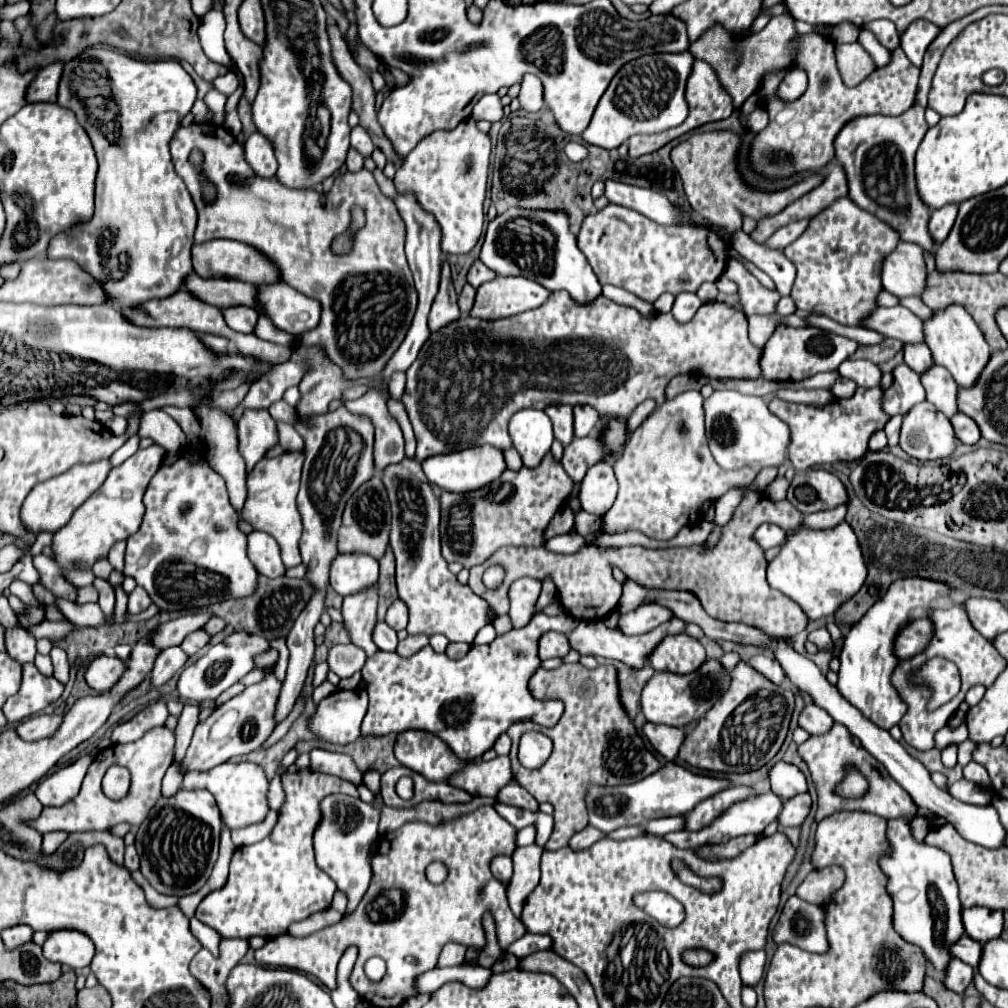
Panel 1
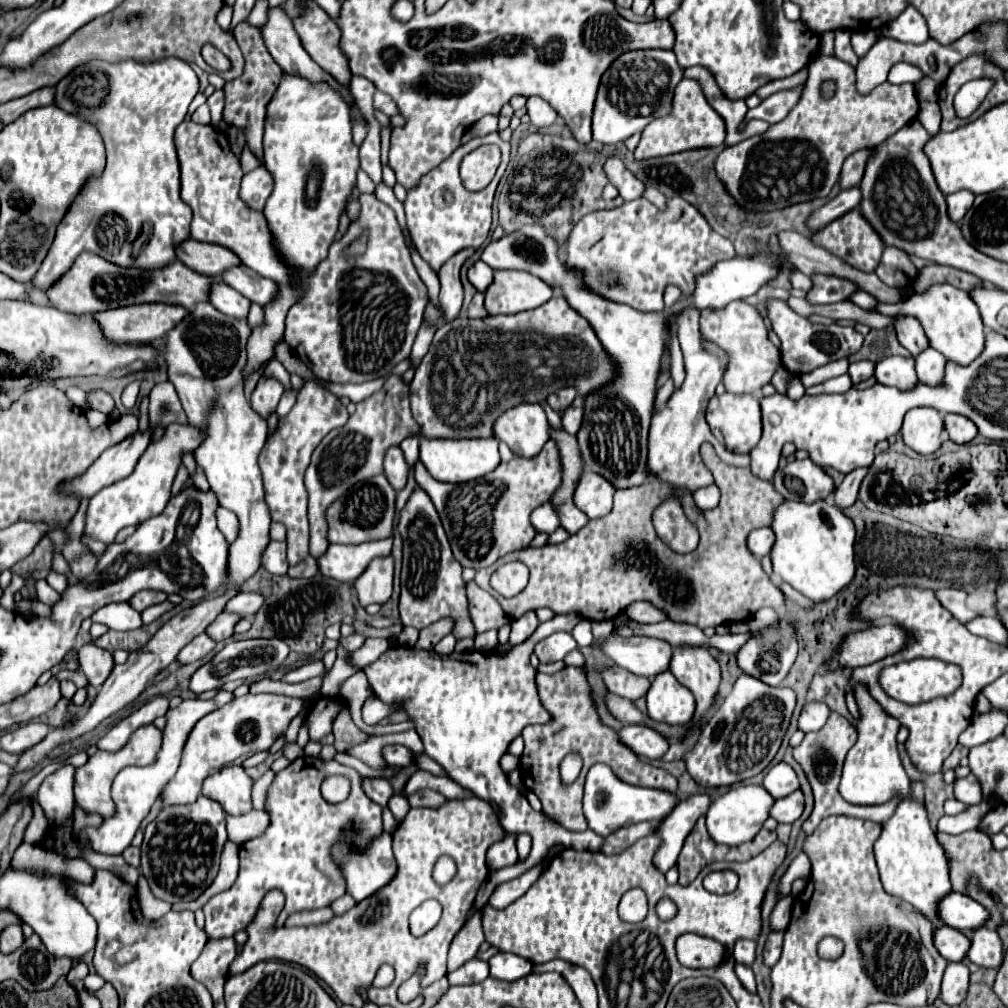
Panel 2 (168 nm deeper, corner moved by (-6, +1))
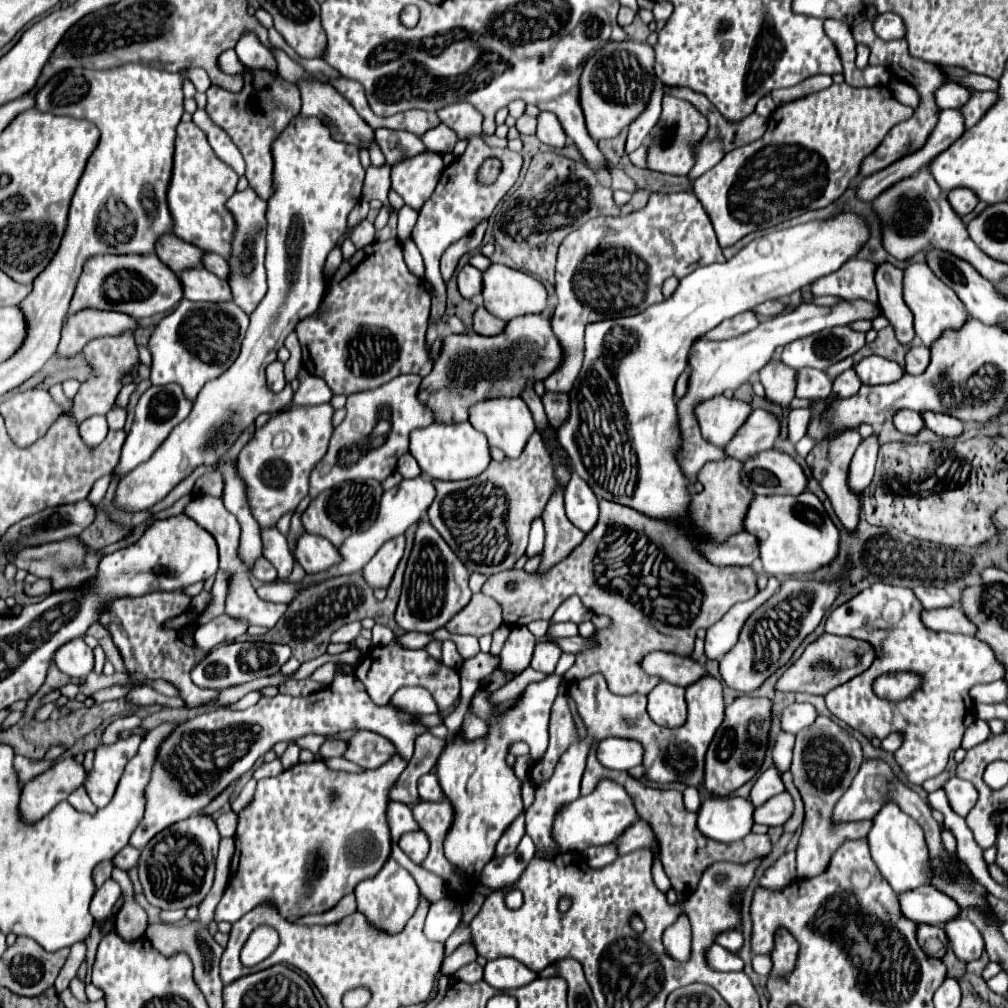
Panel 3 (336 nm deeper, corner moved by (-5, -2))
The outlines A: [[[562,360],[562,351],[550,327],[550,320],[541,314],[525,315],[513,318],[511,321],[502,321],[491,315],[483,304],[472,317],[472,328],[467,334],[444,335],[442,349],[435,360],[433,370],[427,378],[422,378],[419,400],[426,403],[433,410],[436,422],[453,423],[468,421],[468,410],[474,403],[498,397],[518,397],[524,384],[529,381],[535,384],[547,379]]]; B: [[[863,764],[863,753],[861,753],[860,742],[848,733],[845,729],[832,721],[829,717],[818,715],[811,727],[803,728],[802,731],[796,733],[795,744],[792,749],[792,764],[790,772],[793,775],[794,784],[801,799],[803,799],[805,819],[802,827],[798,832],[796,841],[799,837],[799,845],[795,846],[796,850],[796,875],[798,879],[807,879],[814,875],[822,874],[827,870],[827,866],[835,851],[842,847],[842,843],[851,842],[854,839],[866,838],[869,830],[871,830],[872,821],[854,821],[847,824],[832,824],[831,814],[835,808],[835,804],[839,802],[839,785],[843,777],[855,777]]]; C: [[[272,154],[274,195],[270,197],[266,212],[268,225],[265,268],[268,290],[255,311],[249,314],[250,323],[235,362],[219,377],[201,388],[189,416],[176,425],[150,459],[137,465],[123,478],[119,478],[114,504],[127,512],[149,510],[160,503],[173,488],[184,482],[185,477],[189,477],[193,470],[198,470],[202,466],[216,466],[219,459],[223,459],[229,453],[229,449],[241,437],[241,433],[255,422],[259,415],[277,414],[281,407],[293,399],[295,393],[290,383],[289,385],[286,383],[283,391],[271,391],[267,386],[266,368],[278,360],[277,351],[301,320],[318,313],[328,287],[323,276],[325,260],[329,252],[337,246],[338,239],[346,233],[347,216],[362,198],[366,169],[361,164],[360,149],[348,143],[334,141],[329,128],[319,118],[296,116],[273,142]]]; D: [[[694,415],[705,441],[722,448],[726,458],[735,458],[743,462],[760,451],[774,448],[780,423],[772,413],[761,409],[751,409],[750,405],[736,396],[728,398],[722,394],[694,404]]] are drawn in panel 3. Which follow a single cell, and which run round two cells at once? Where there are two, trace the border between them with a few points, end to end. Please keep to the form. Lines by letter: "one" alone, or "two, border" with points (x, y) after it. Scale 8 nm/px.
A: two, border (508, 322), (501, 333), (490, 337), (484, 337), (470, 330)
B: one
C: one
D: two, border (752, 410), (738, 429), (722, 448)

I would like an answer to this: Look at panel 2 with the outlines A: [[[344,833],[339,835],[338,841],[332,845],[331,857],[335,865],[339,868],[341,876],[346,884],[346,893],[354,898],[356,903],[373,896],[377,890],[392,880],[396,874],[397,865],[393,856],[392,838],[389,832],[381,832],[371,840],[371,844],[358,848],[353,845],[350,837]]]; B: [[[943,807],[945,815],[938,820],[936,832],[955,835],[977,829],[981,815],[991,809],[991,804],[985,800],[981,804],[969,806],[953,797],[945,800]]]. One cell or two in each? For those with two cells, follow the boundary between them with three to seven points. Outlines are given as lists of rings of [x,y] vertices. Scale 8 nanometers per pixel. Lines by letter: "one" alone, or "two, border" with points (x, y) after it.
A: one
B: two, border (970, 806), (968, 810), (961, 814), (945, 815)

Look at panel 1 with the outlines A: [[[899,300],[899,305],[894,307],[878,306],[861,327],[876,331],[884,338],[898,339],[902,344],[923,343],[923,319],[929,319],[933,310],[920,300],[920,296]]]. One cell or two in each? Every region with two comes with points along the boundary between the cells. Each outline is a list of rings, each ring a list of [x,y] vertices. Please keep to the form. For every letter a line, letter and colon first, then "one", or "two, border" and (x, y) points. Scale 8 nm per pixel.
A: two, border (899, 305), (901, 304), (922, 319)

